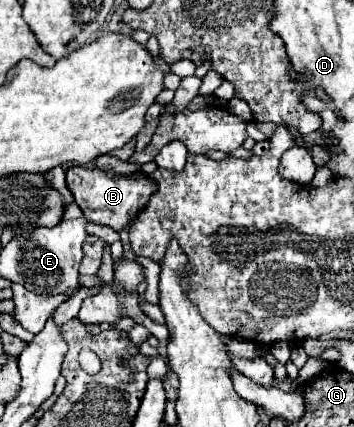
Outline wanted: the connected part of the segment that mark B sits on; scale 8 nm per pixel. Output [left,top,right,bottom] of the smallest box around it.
[67,167,155,231]

